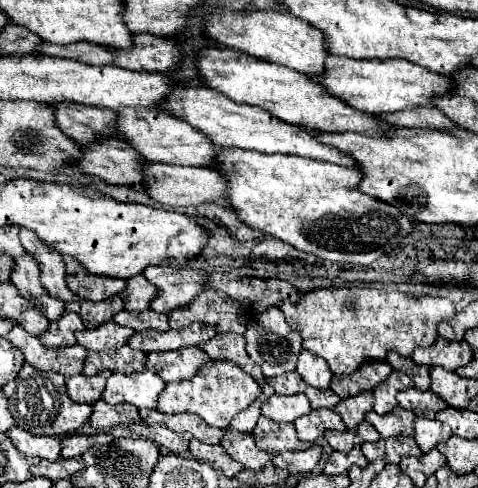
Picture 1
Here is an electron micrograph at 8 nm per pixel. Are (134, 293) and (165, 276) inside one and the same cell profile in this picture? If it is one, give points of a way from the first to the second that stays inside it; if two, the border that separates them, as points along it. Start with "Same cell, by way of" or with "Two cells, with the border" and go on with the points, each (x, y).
Two cells, with the border (142, 274), (150, 283), (152, 283), (152, 285), (155, 285), (157, 289), (156, 296), (149, 302), (149, 308)

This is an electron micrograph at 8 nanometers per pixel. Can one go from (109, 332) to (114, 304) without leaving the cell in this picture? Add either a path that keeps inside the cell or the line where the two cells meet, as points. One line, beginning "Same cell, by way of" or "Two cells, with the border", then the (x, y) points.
Two cells, with the border (86, 328), (94, 328), (98, 325), (103, 325), (106, 321), (112, 320)

